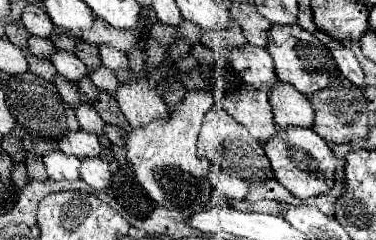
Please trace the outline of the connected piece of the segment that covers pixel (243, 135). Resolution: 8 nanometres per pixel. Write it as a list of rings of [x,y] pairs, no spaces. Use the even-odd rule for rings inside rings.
[[[211,109],[205,115],[199,141],[197,141],[197,149],[199,149],[199,157],[205,157],[213,165],[219,165],[229,175],[241,177],[247,185],[259,185],[273,177],[267,155],[263,153],[263,145],[255,137],[251,137],[249,131],[243,129],[243,125],[239,125],[231,115],[227,115],[225,109],[219,109],[219,111]]]

